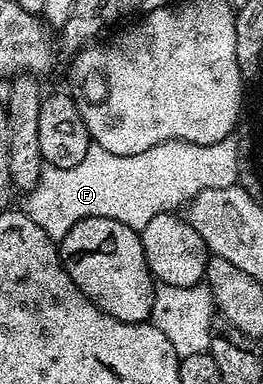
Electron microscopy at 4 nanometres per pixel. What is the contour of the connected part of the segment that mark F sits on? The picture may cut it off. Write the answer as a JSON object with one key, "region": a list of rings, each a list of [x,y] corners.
{"region":[[[234,138],[211,144],[169,140],[131,156],[112,154],[91,142],[88,154],[76,166],[43,167],[34,188],[25,193],[24,211],[44,234],[61,242],[68,230],[84,218],[112,218],[140,230],[156,214],[181,209],[204,190],[233,188],[237,184],[238,142]]]}

